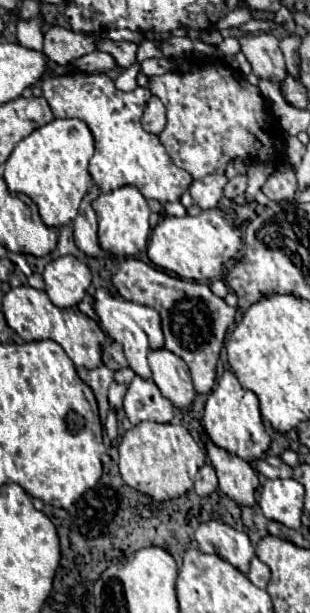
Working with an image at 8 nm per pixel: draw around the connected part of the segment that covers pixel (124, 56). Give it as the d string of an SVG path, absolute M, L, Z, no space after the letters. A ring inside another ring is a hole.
M99 37L96 46L98 50L112 54L116 64L122 66L122 68L130 68L132 64L138 62L134 42L114 42L110 39Z

